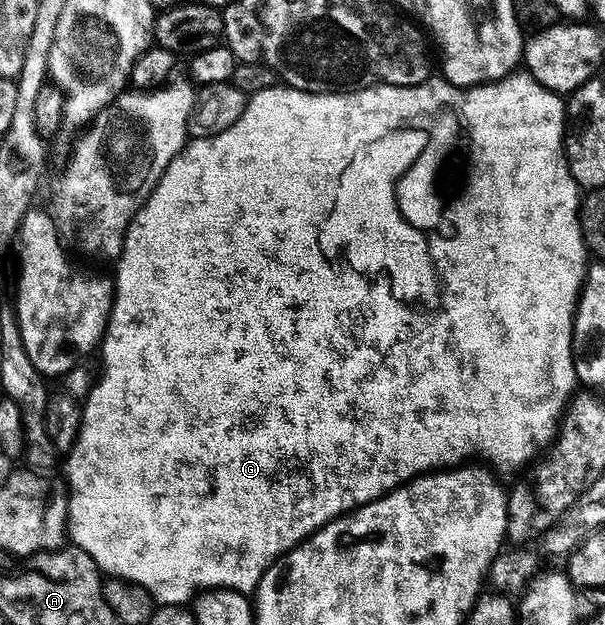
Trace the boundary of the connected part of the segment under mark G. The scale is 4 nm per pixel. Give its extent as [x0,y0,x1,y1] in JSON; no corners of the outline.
[64,72,588,606]

